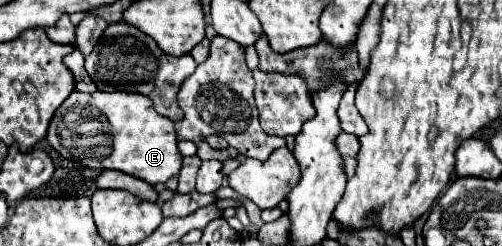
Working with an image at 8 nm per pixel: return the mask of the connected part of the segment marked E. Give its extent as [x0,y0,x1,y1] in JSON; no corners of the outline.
[46,90,182,186]

